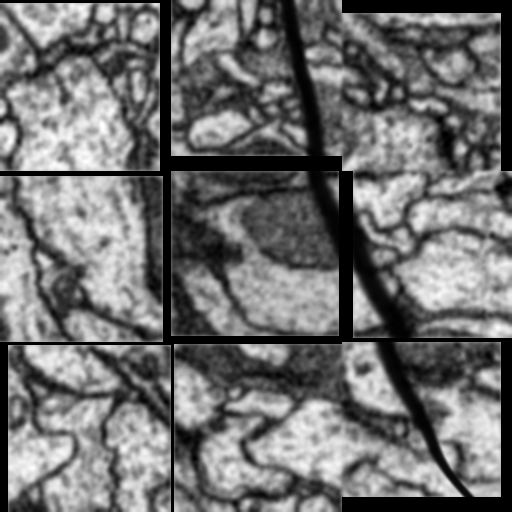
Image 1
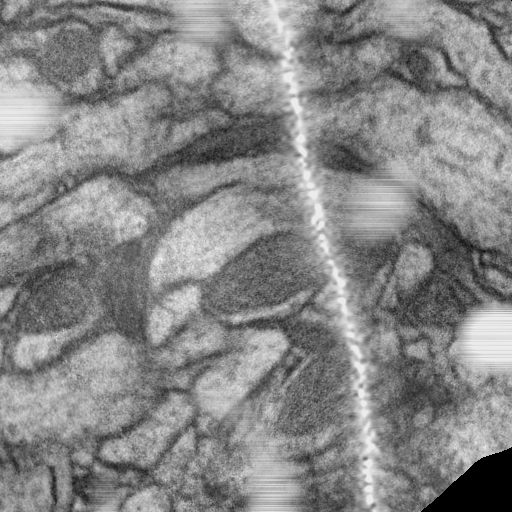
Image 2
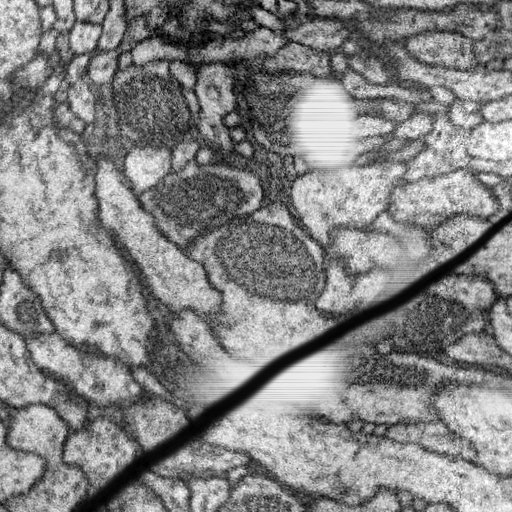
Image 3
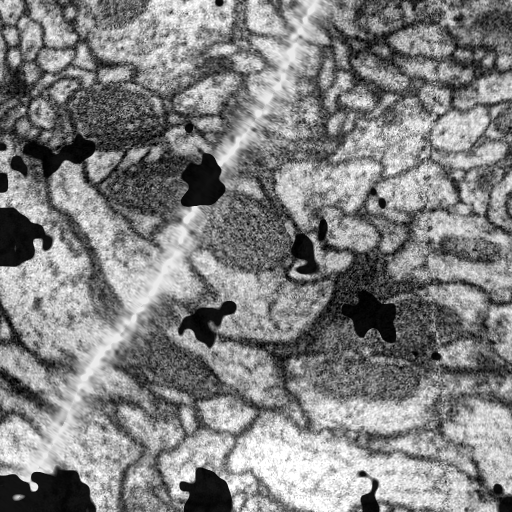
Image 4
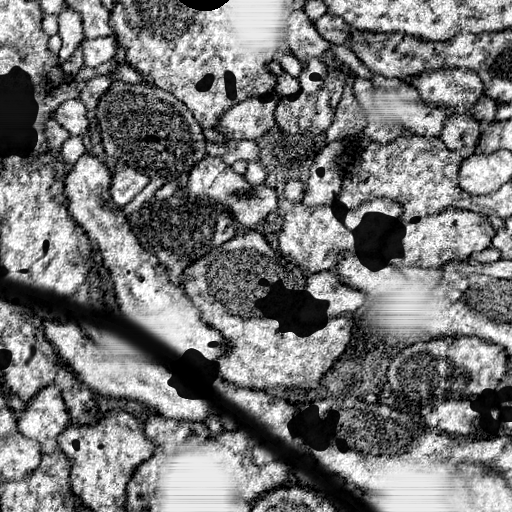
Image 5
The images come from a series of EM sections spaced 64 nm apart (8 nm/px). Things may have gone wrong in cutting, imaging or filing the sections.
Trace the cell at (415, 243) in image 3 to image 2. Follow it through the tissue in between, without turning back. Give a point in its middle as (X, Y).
(179, 379)

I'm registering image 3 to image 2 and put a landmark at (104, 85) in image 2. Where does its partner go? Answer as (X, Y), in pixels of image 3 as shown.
(239, 470)

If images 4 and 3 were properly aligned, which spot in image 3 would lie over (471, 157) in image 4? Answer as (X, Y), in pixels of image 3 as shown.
(511, 165)

